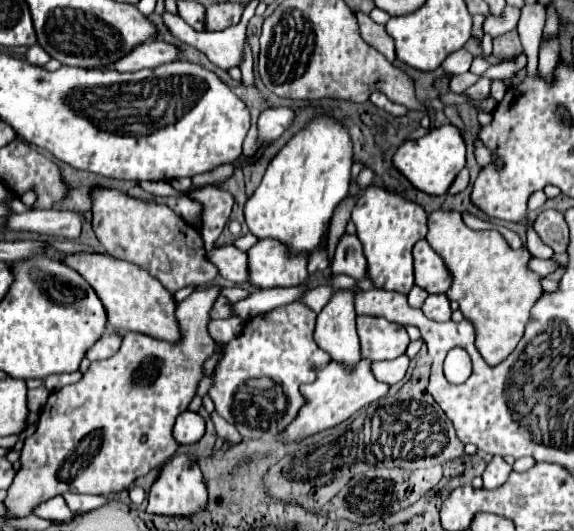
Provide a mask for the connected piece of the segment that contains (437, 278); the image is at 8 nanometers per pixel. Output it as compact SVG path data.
M420 240L414 246L414 274L416 286L428 290L430 294L442 294L452 284L452 274L442 264L442 258L428 246L426 240Z

